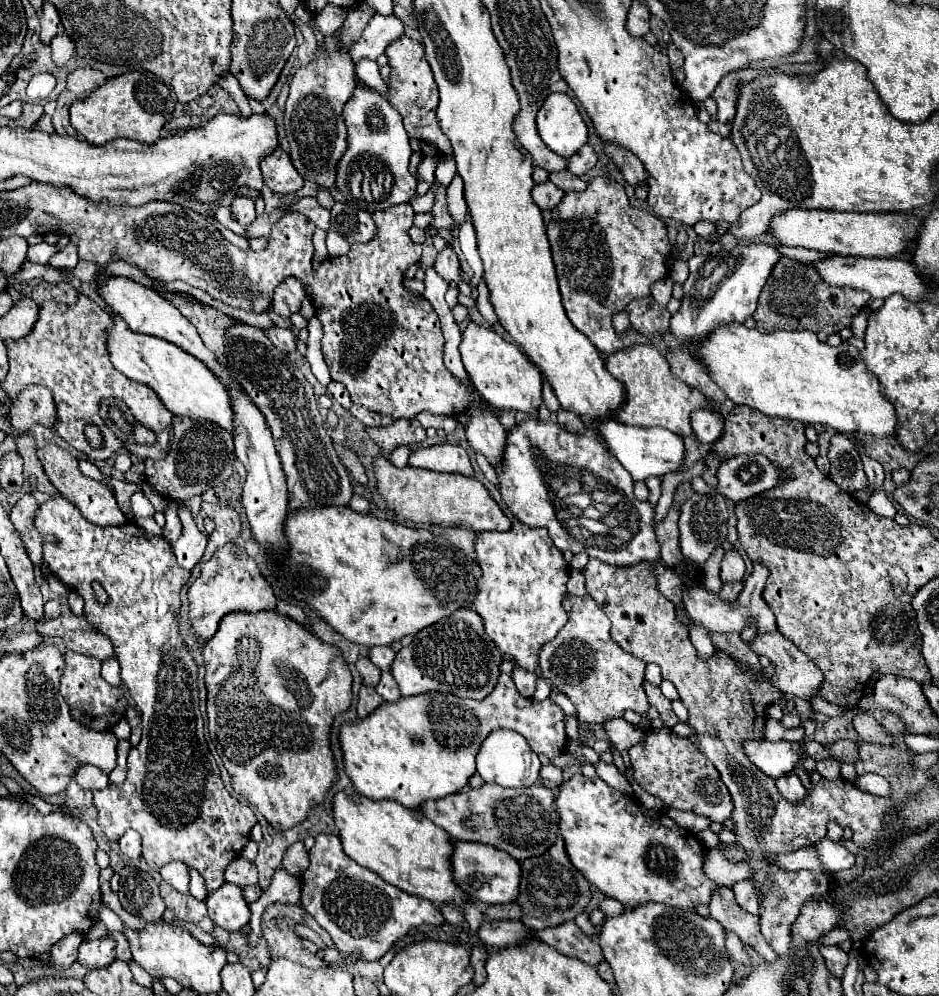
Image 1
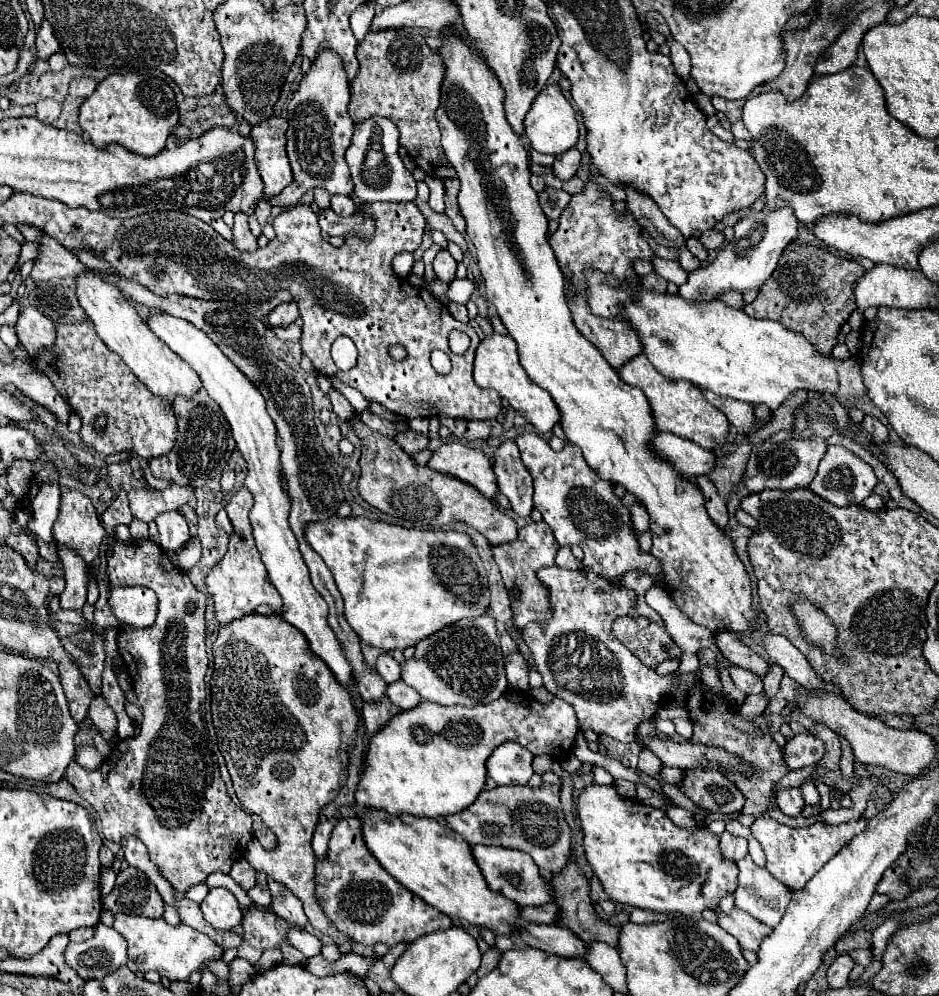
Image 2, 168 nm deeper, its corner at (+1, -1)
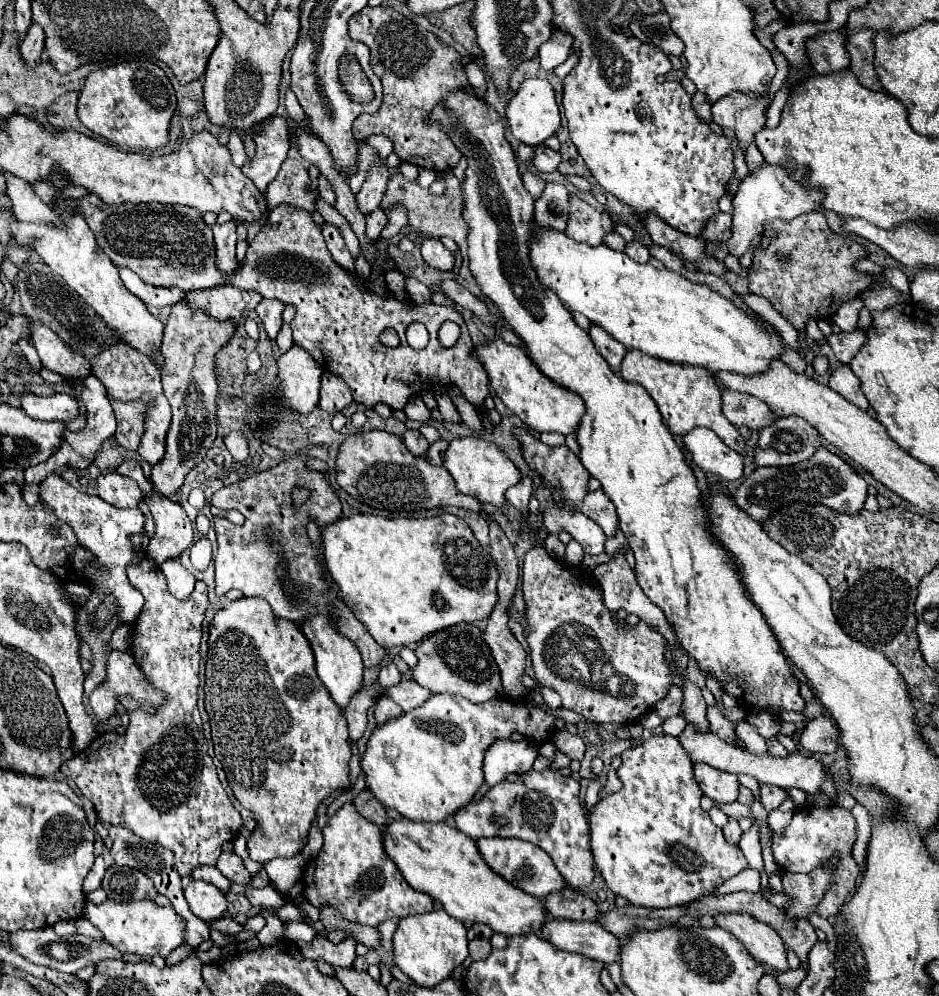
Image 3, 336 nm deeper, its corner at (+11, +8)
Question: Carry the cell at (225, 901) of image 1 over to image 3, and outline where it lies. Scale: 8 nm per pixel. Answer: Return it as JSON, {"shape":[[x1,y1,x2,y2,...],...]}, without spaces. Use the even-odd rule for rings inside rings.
{"shape":[[203,880,189,882,185,890,185,898,189,902,191,912,205,922,217,920,227,912,225,894,211,882,203,882]]}

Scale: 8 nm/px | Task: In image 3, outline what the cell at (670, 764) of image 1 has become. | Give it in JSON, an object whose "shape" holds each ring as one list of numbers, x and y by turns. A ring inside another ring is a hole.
{"shape":[[707,764,693,766,695,780,705,796,715,802,735,802,739,796,739,780,735,774,715,770]]}

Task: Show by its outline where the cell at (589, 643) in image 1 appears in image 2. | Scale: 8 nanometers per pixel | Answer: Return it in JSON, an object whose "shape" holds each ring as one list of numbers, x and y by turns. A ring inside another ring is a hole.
{"shape":[[557,565,543,567,537,571,537,579,547,587,549,591,549,603,553,607,553,619,549,623,529,623,529,627,523,627,523,641,533,653,537,671,543,677,545,689,553,693,555,697,567,701,579,719,581,729,593,729,597,735,609,735,617,741,631,743,635,739,635,731,639,723,651,721,655,717,655,709,661,707,661,703,677,691,683,699,689,697,689,691,699,683,699,671,677,675,677,671,659,675,653,667,643,665,627,647,621,645,617,637,611,633,611,625,617,617,623,617,633,607,635,591,617,587,599,575,593,575,593,571,569,571,561,569]]}

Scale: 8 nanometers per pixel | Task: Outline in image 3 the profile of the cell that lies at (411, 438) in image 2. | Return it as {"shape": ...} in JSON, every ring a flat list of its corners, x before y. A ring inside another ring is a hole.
{"shape":[[407,430,403,434,403,444,407,446,407,450,411,450,411,454,415,456,423,456,429,448,429,442,421,436,419,430]]}

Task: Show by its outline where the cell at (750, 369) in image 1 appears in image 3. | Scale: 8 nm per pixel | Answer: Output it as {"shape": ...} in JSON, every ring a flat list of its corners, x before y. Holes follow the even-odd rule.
{"shape":[[539,228,531,242,531,264,537,270,539,282,549,286,569,310,585,314,625,348,637,348,647,356,671,364,705,368,715,380,719,380,719,372,733,372,741,376,765,374,771,362,779,360,787,348,775,326,761,318,753,318,747,310,735,306,733,300,709,290,703,284,689,282,671,270,657,270,651,264,637,264,625,252,615,252,605,244,591,248,567,238,559,230]]}

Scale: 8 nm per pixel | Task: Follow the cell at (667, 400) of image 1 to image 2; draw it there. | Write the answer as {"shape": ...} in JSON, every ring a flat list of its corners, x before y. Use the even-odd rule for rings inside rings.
{"shape":[[643,353,631,359,629,363,625,363,623,369,619,371,619,377,627,385,639,387,647,395,659,431,689,439,693,443,699,443,705,449,719,449,719,443,727,441,729,435,727,417,703,397,701,389,695,383,661,377,661,373,653,367,653,363,649,363,649,359]]}

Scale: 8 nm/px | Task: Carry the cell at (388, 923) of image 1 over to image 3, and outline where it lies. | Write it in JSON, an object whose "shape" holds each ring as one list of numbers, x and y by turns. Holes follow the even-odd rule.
{"shape":[[343,804,323,828,323,850,303,870,305,898,313,906,331,904,349,922,379,926,387,918,407,918,433,910,433,898,411,890,397,866,387,858,381,844,383,826,367,822,355,806]]}

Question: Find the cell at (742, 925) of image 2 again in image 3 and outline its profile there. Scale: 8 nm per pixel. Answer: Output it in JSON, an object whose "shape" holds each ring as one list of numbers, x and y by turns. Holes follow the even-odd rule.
{"shape":[[735,912,717,914,715,922,719,928,733,934,751,956,777,968,779,972,789,970,783,940,771,926,759,922,751,914,735,914]]}

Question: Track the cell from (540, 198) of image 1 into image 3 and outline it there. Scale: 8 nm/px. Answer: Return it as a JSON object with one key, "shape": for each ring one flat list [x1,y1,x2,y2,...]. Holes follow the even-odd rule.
{"shape":[[547,184,541,196,535,200,535,222,539,226,549,226,555,230,563,230,567,222,567,188,563,184]]}

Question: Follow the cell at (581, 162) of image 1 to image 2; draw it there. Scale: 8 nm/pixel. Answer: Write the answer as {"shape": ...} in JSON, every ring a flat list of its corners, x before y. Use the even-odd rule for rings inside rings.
{"shape":[[573,147,573,149,557,155,557,159,553,163,553,173,559,179,571,179,579,167,579,161,581,161,581,153]]}

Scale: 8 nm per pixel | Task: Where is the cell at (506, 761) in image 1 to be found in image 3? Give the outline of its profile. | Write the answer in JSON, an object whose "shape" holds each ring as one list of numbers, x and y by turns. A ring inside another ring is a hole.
{"shape":[[495,740,483,760,483,774,489,786,495,786,505,780,511,772,527,772,531,770,537,758,537,746,531,740]]}

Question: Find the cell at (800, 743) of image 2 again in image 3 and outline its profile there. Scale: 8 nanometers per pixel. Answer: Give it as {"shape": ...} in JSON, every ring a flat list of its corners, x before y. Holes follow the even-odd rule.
{"shape":[[829,716,809,720,799,732,799,746,809,752,833,754,837,748,837,728]]}

